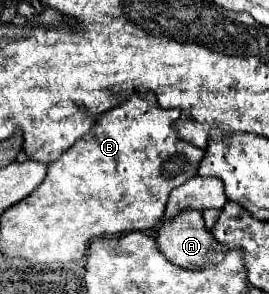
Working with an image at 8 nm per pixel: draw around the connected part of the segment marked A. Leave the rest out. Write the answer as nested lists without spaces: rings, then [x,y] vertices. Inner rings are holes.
[[[195,209],[181,211],[181,215],[175,219],[165,219],[161,229],[157,231],[157,247],[171,263],[183,269],[201,269],[205,265],[219,265],[225,259],[223,255],[227,253],[227,247],[217,243],[217,239],[205,229],[201,211]]]

